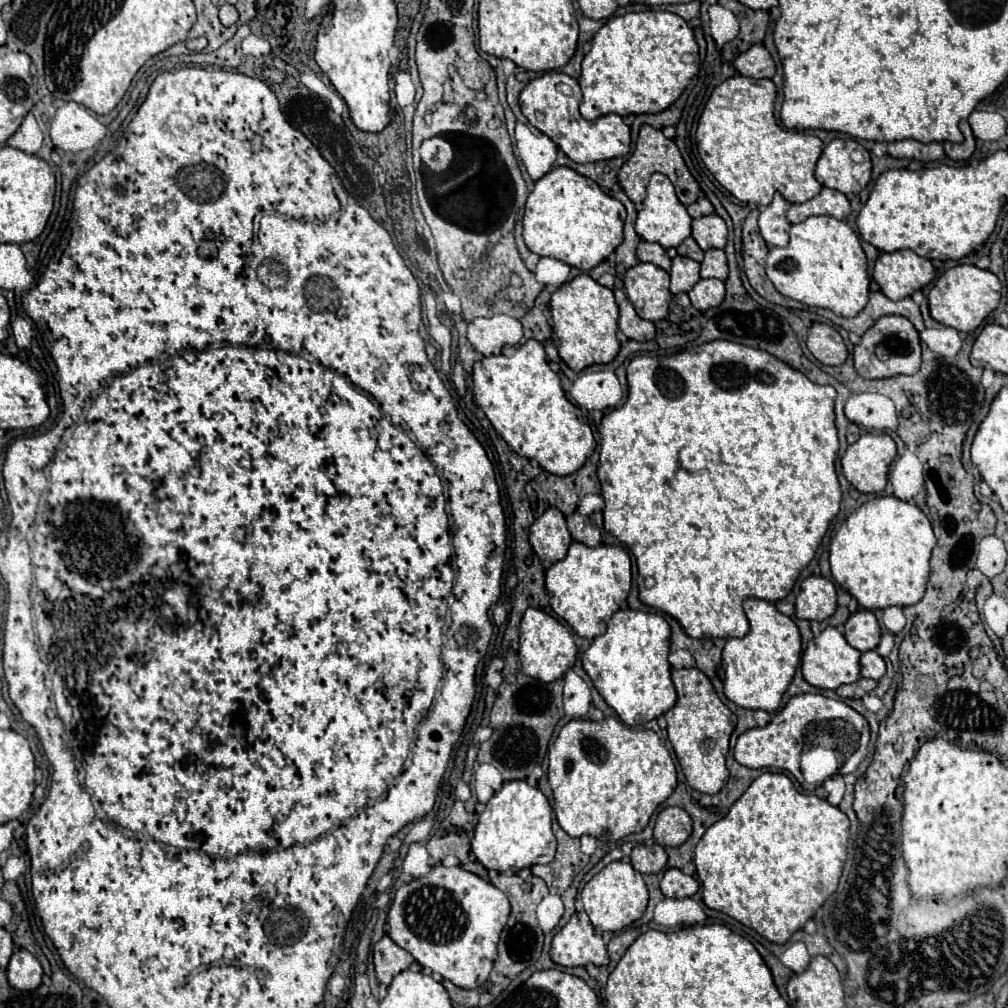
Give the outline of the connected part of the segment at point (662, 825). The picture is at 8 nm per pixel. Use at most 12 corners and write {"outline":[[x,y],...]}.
{"outline":[[665,807],[653,837],[677,847],[691,835],[691,817],[681,807]]}

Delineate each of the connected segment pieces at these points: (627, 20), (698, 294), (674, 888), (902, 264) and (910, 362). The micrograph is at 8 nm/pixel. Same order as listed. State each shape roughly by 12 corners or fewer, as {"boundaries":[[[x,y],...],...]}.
{"boundaries":[[[611,17],[581,63],[581,115],[661,113],[700,65],[685,19]],[[699,279],[689,291],[699,311],[717,307],[725,297],[725,283]],[[679,869],[661,879],[665,897],[691,897],[699,883]],[[911,249],[881,253],[873,271],[899,301],[931,283],[933,263]],[[883,315],[853,349],[865,379],[915,375],[921,339],[907,317]]]}

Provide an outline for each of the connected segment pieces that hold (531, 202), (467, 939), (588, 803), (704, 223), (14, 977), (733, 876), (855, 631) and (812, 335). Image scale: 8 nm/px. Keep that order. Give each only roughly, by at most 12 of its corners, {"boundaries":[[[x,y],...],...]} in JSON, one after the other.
{"boundaries":[[[571,167],[535,181],[523,237],[589,271],[621,245],[623,203]],[[439,863],[405,883],[387,933],[477,989],[509,913],[501,889]],[[569,721],[549,747],[571,837],[643,831],[677,771],[655,731]],[[717,213],[693,219],[703,251],[723,249],[727,225]],[[17,949],[7,967],[11,987],[37,989],[41,963],[27,949]],[[761,773],[705,831],[709,909],[787,943],[837,889],[849,819]],[[867,609],[845,623],[847,643],[861,653],[881,637],[877,617]],[[813,323],[807,349],[823,365],[841,365],[847,347],[839,331]]]}

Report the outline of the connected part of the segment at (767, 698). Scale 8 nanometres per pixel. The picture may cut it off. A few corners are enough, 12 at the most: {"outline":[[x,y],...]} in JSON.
{"outline":[[745,599],[723,647],[725,695],[775,711],[801,659],[791,617]]}

